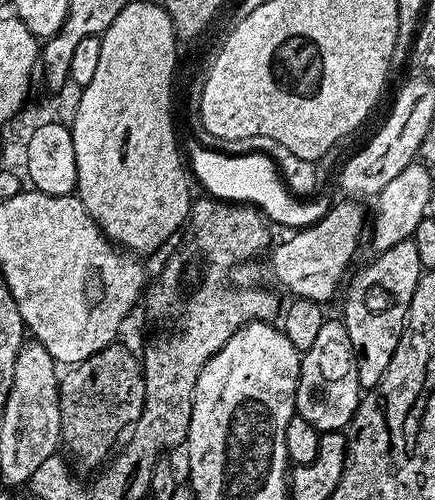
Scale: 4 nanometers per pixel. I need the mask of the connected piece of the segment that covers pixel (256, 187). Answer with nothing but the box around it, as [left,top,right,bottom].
[185,139,333,229]

